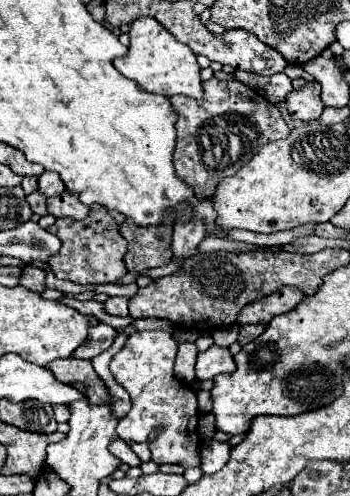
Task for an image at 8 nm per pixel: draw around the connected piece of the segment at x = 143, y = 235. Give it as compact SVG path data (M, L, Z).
M125 220L119 226L121 236L129 242L129 250L125 254L125 266L129 272L143 272L147 268L169 264L171 252L171 232L169 226L151 226L141 228L133 222Z

